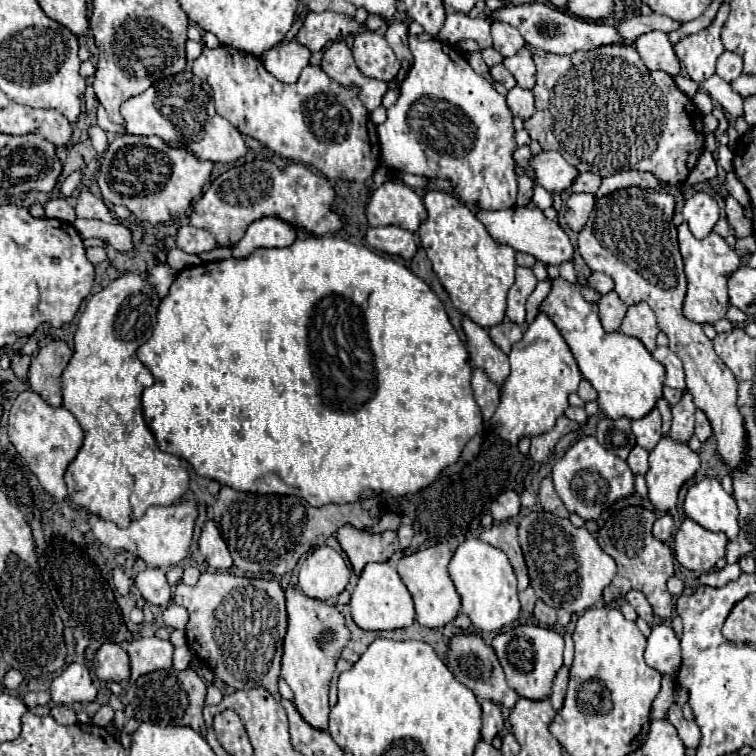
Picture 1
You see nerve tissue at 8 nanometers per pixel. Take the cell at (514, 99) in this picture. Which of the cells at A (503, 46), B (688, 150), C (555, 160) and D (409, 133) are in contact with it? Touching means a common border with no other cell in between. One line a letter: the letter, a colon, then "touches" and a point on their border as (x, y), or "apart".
A: apart
B: touches (534, 105)
C: apart
D: touches (509, 106)

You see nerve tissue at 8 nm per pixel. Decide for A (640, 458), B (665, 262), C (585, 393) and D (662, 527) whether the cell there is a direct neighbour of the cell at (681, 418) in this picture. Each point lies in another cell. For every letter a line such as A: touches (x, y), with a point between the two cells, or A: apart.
A: apart
B: touches (692, 399)
C: apart
D: apart

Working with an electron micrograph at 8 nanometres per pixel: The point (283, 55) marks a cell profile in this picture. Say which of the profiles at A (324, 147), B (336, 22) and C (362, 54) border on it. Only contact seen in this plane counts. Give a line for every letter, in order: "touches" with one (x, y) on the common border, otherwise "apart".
A: touches (278, 79)
B: touches (303, 45)
C: apart

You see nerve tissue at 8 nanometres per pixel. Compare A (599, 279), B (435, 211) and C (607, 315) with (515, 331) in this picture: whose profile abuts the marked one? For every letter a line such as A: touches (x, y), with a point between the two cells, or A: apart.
A: apart
B: touches (496, 325)
C: apart

